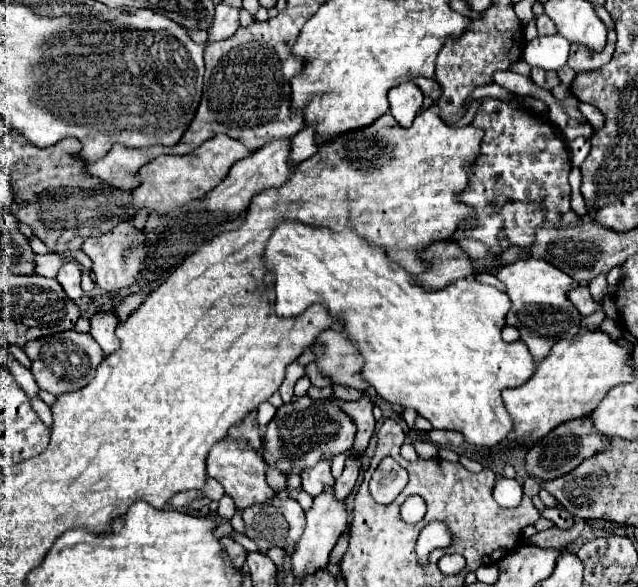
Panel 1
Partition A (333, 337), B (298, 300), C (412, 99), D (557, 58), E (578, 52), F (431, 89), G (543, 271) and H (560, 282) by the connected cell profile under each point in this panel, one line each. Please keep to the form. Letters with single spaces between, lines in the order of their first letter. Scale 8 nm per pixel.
A
B
C
D
E
F
G H

